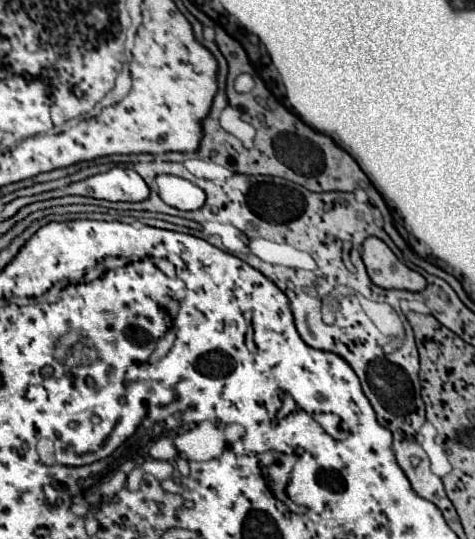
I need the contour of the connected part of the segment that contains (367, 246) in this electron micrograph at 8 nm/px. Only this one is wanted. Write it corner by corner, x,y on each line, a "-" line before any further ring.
369,237
363,243
363,263
367,269
367,275
373,285
381,289
403,289
403,291
423,291
425,279
405,267
389,247
377,239

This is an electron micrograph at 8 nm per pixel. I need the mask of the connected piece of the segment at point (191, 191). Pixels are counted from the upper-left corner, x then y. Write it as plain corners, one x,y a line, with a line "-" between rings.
157,175
155,181
159,187
159,197
171,207
193,211
205,203
205,191
187,179
175,175

